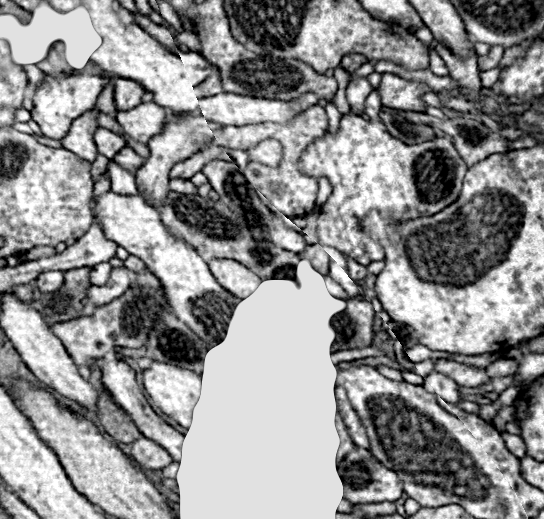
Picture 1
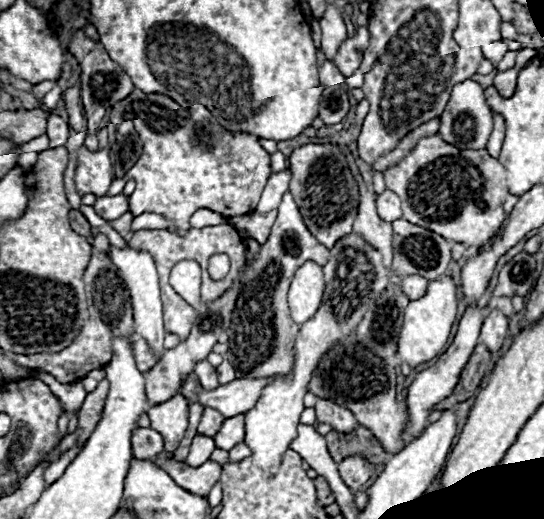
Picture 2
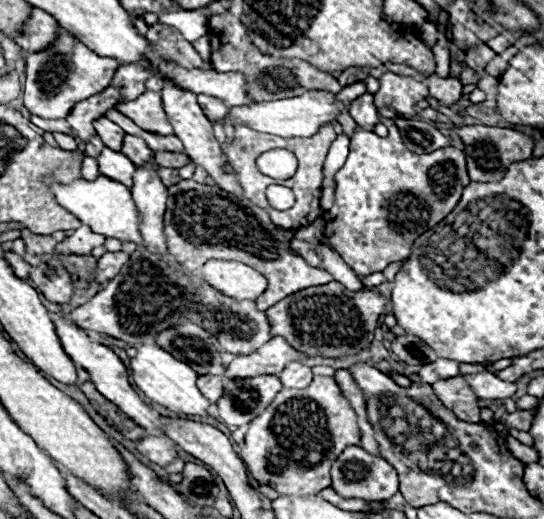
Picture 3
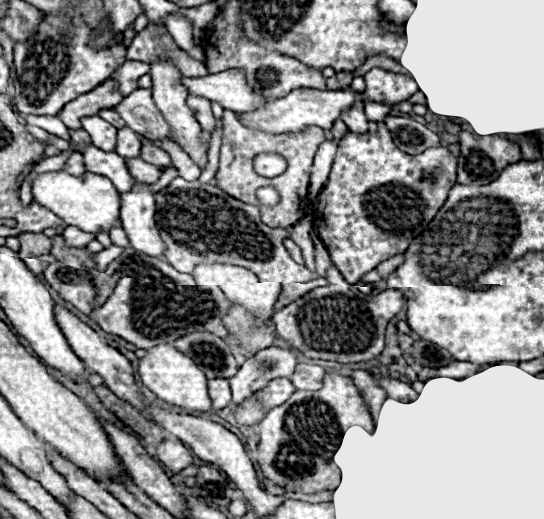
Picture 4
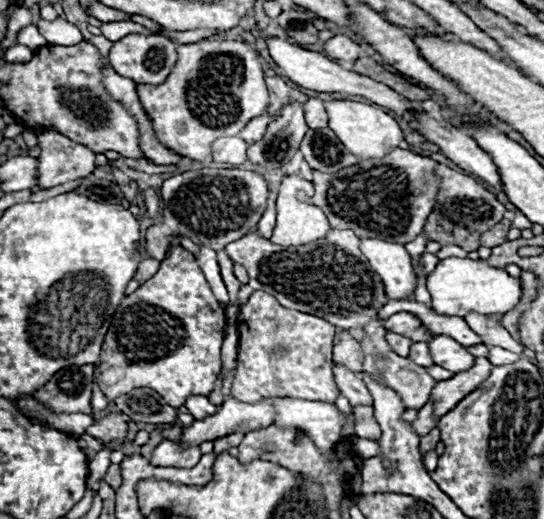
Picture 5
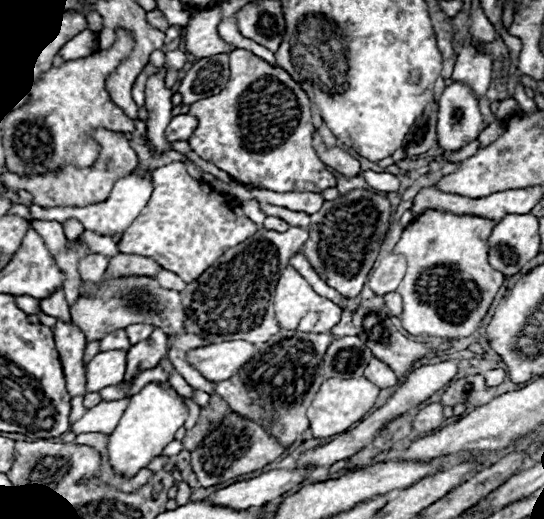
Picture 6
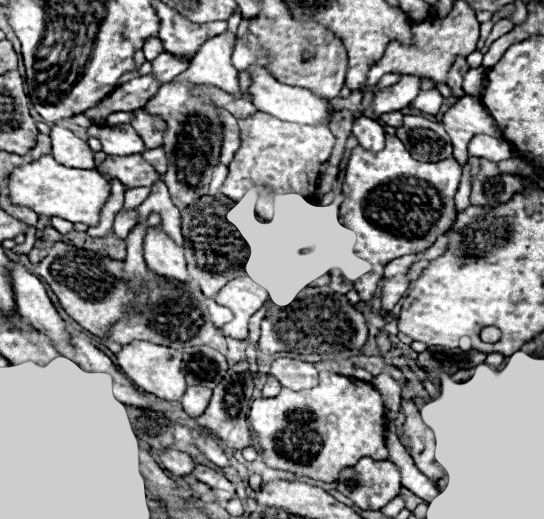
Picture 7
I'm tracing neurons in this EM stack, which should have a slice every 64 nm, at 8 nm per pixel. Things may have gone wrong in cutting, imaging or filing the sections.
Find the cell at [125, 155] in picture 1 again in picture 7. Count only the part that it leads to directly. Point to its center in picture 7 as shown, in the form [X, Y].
[151, 128]

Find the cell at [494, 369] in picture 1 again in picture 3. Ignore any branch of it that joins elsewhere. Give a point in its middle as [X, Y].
[536, 360]

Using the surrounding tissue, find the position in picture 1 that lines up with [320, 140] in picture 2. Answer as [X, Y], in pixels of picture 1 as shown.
[381, 334]

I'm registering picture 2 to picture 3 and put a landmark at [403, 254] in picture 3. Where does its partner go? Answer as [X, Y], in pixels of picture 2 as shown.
[244, 131]

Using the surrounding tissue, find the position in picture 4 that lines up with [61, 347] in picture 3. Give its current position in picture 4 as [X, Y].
[72, 348]

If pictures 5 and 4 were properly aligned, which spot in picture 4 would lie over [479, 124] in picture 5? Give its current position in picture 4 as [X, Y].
[56, 358]

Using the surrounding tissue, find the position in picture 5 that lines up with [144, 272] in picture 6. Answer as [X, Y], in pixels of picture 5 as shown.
[345, 366]

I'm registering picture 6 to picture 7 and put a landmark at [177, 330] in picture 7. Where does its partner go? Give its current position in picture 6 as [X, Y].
[308, 372]

